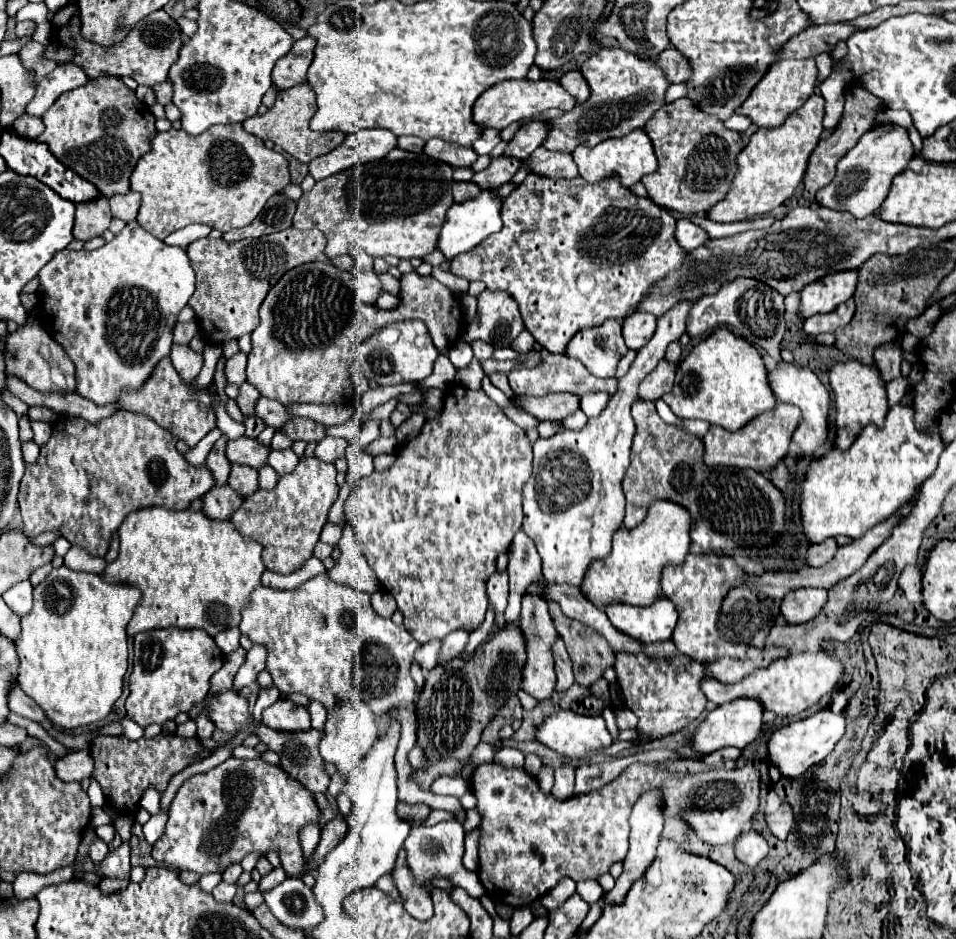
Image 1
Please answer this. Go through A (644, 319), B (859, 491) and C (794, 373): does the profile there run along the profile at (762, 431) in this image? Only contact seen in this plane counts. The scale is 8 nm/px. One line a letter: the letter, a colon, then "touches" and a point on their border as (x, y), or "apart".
A: apart
B: apart
C: touches (800, 411)

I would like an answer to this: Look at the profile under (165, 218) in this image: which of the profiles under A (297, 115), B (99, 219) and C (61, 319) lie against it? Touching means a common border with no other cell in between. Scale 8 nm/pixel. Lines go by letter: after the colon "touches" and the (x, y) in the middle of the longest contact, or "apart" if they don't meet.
A: touches (251, 133)
B: apart
C: touches (147, 231)

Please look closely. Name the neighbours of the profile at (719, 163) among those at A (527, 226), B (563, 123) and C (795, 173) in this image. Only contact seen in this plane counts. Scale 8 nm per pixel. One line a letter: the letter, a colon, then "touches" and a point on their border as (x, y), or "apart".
A: touches (657, 204)
B: touches (653, 115)
C: touches (732, 181)

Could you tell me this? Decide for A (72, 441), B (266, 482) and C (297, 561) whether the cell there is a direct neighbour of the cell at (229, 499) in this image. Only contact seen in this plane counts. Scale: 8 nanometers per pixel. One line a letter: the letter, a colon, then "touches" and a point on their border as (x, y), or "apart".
A: touches (207, 491)
B: apart
C: touches (236, 508)

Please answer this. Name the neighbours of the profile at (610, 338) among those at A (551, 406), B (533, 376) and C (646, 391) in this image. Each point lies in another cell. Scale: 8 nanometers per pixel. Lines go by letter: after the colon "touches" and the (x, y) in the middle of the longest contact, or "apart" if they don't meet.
A: apart
B: touches (587, 368)
C: apart

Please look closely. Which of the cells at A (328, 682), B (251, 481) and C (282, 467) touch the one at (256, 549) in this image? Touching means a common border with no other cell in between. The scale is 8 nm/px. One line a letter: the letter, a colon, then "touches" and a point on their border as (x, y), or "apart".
A: touches (247, 604)
B: apart
C: apart

